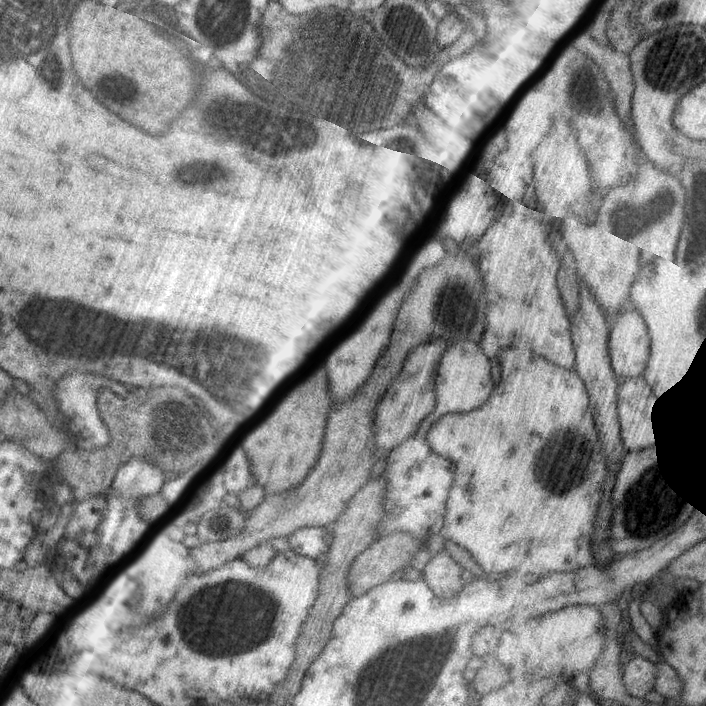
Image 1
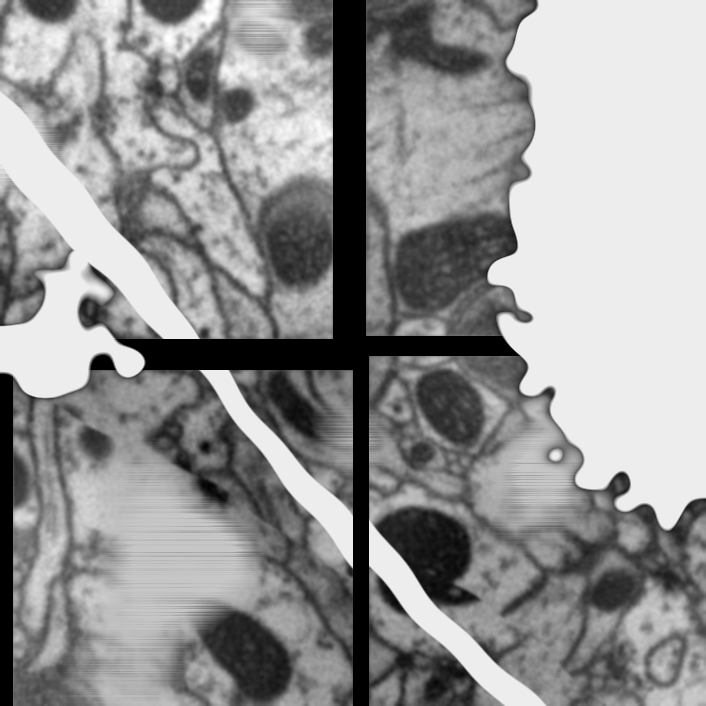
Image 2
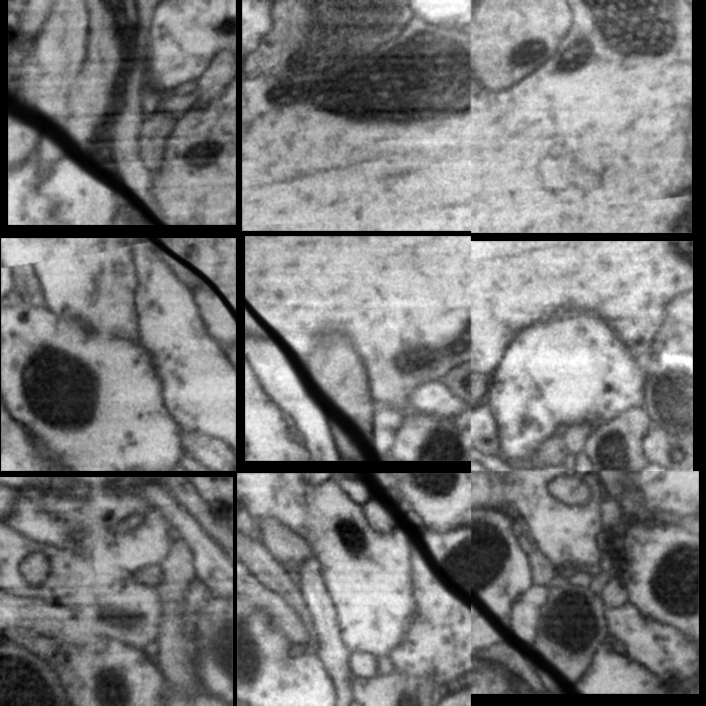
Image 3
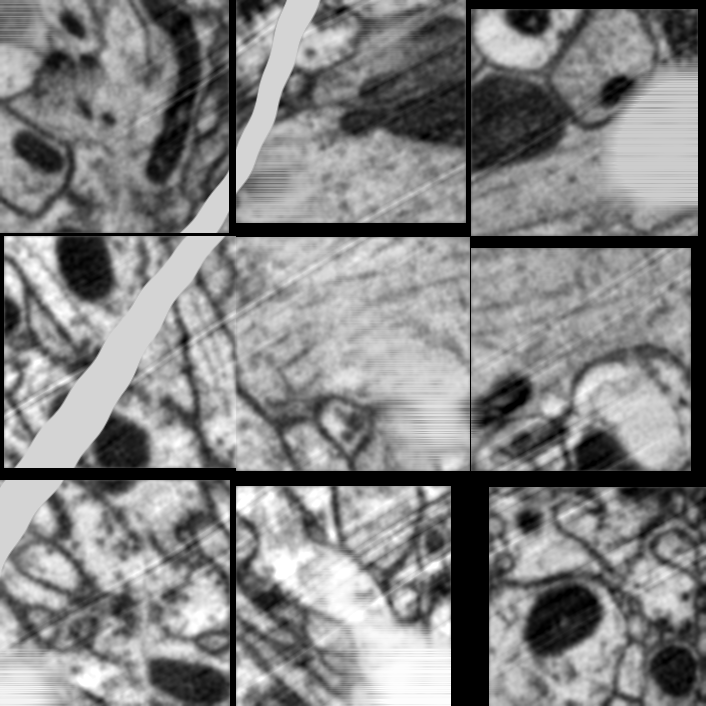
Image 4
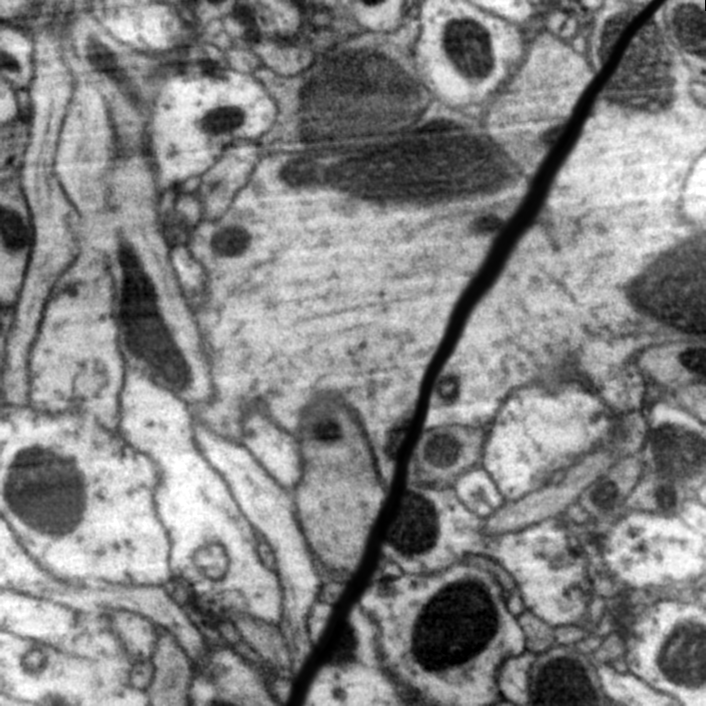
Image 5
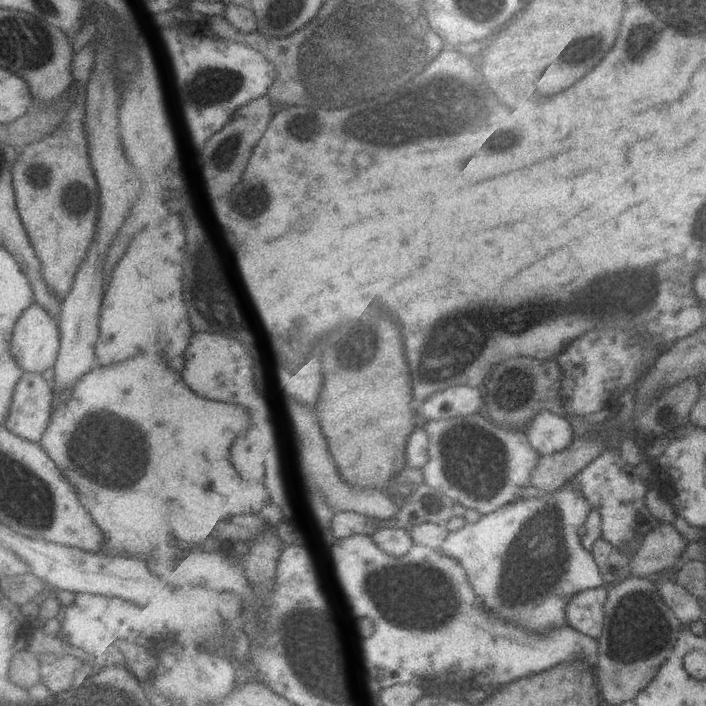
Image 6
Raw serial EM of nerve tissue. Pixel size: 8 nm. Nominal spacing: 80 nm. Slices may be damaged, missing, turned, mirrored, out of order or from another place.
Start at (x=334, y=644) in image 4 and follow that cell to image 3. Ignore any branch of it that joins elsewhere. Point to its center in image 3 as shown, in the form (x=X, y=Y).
(x=293, y=551)

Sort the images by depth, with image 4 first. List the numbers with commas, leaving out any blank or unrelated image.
4, 3, 5, 6, 1, 2

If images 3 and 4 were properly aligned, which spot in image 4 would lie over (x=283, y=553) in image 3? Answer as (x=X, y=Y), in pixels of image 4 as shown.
(x=313, y=633)

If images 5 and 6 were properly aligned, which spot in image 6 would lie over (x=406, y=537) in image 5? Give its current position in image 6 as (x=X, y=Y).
(x=483, y=479)

